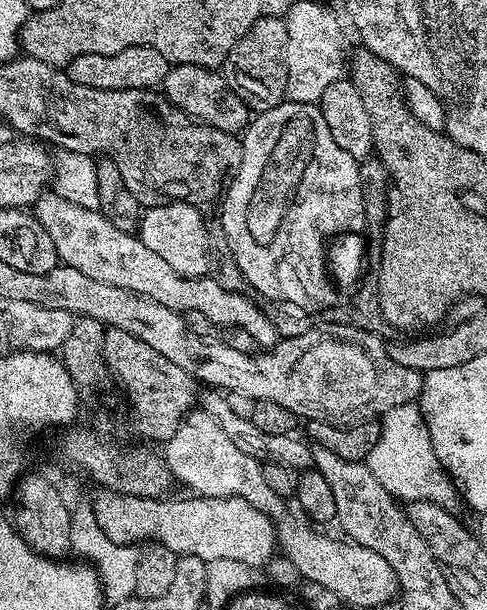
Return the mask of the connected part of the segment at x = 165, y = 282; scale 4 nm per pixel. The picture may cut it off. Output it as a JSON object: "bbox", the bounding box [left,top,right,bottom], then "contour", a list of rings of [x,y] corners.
{"bbox":[34,190,276,346],"contour":[[[46,190],[35,202],[34,215],[46,234],[50,234],[50,242],[54,242],[57,261],[69,264],[74,270],[82,270],[86,278],[98,278],[98,282],[137,292],[181,314],[201,312],[210,318],[212,325],[221,329],[247,330],[257,345],[271,346],[276,343],[276,328],[271,318],[255,304],[255,299],[222,290],[211,275],[180,276],[166,261],[158,258],[150,246],[146,246],[133,233],[118,229],[99,210],[74,206],[74,202],[66,202],[59,192]]]}

